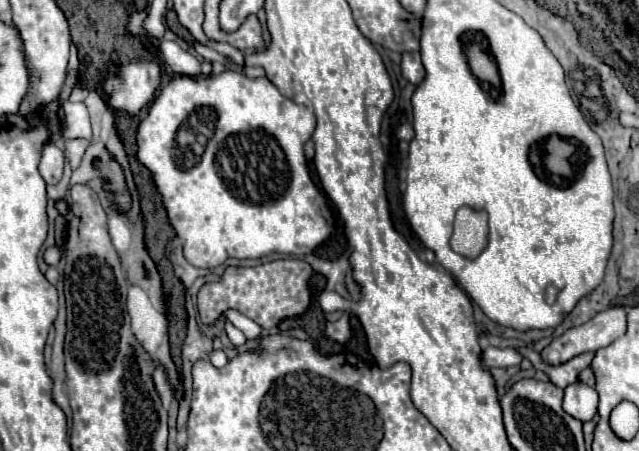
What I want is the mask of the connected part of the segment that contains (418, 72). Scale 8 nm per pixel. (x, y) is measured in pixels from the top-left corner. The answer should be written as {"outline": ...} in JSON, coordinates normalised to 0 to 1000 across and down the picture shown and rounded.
{"outline":[[[634,113],[631,118],[631,131],[628,131],[628,166],[643,180],[646,188],[659,184],[662,171],[665,171],[665,153],[659,144],[659,126],[656,118],[643,118],[643,113]]]}

